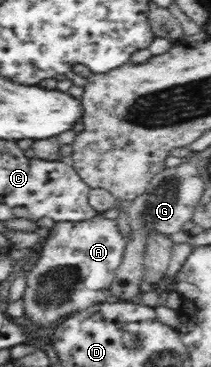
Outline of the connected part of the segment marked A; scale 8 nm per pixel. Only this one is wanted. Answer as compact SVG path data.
M101 212L89 221L57 222L50 228L49 235L42 241L42 249L37 263L32 265L30 270L25 271L27 287L22 297L24 314L33 321L33 325L47 329L57 325L61 317L63 321L65 317L69 317L73 313L105 301L106 292L112 285L116 271L121 265L125 245L127 245L127 240L121 234L117 221L107 219Z

